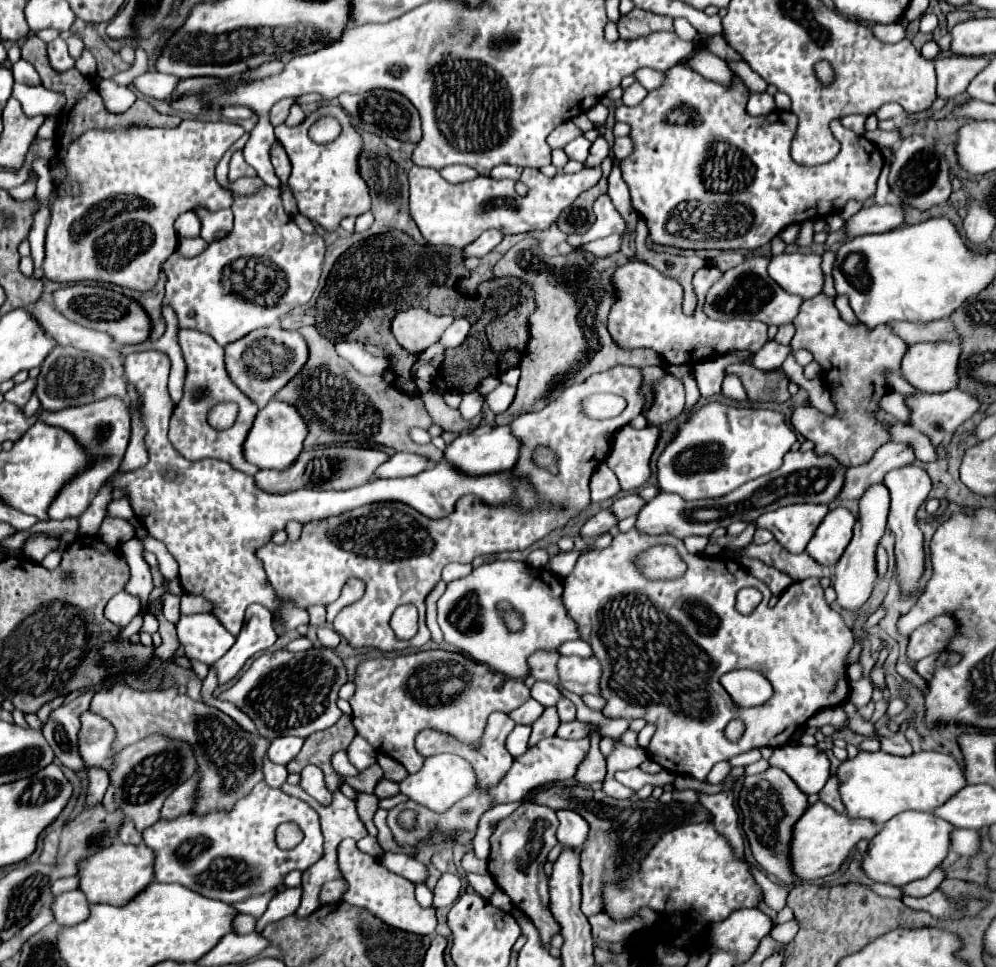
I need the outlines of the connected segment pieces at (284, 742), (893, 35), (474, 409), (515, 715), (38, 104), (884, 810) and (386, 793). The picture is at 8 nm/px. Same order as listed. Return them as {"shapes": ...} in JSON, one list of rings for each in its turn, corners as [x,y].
{"shapes":[[[[278,738],[270,744],[268,748],[268,758],[274,764],[282,764],[286,766],[290,760],[296,758],[296,754],[300,752],[304,740],[302,738]]],[[[848,18],[852,22],[858,22],[866,28],[872,30],[872,34],[882,40],[882,42],[888,42],[888,44],[896,44],[900,40],[904,40],[906,36],[906,28],[902,24],[870,24],[868,20],[862,20],[862,18]]],[[[470,392],[462,396],[462,404],[458,410],[466,420],[472,420],[476,414],[480,414],[482,404],[484,404],[484,396],[480,396],[478,392]]],[[[530,698],[530,700],[526,700],[522,706],[518,706],[514,712],[510,712],[508,716],[510,716],[516,724],[532,724],[542,712],[544,712],[544,706],[538,704],[534,698]]],[[[18,82],[12,86],[12,98],[22,104],[26,116],[58,116],[66,104],[66,96],[60,92],[46,90],[44,86],[24,86]]],[[[858,752],[854,760],[844,760],[838,768],[840,794],[846,814],[884,824],[900,812],[932,812],[966,786],[966,776],[956,758],[940,752],[916,752],[912,756],[892,756],[886,752]]],[[[383,778],[374,788],[374,794],[379,799],[395,796],[400,792],[399,784]]]]}

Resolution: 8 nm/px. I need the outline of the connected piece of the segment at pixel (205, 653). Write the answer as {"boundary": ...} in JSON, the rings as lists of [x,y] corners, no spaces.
{"boundary":[[[214,614],[180,616],[176,628],[186,658],[204,662],[208,666],[220,660],[234,642],[234,638],[228,636],[228,630]]]}

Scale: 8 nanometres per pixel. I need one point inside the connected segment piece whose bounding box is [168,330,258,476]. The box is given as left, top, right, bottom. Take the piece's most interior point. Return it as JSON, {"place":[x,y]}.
{"place":[207,383]}

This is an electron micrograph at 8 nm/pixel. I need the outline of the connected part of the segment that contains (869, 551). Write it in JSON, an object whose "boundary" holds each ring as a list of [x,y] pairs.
{"boundary":[[[872,484],[862,496],[860,496],[860,512],[858,520],[854,526],[854,538],[848,544],[846,552],[842,554],[840,562],[834,568],[834,590],[838,594],[838,604],[844,610],[856,612],[864,606],[864,602],[870,598],[874,582],[876,582],[876,548],[880,538],[884,536],[886,530],[886,518],[888,518],[888,508],[890,508],[890,494],[886,492],[884,484]]]}

